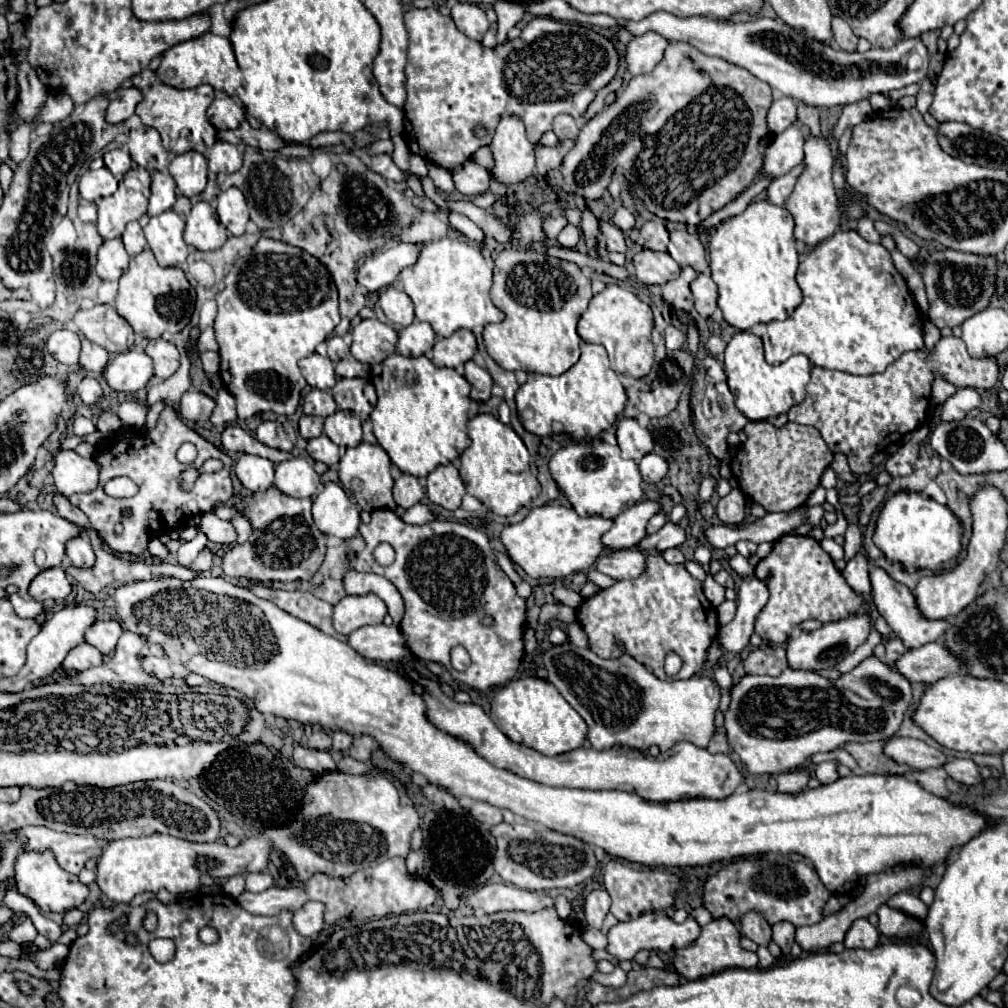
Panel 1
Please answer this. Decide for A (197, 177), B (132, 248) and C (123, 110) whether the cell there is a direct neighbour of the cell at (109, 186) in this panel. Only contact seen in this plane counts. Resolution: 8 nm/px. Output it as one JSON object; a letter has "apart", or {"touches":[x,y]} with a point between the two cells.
{"A":"apart","B":"apart","C":"apart"}

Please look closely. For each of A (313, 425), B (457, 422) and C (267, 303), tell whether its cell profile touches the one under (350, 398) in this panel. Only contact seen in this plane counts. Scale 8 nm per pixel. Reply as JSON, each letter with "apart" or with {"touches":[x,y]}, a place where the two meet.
{"A":"apart","B":{"touches":[376,395]},"C":"apart"}

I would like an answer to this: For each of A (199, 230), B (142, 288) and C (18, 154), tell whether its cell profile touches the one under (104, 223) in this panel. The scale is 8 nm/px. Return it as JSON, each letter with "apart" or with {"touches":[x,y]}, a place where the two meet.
{"A":"apart","B":"apart","C":"apart"}

